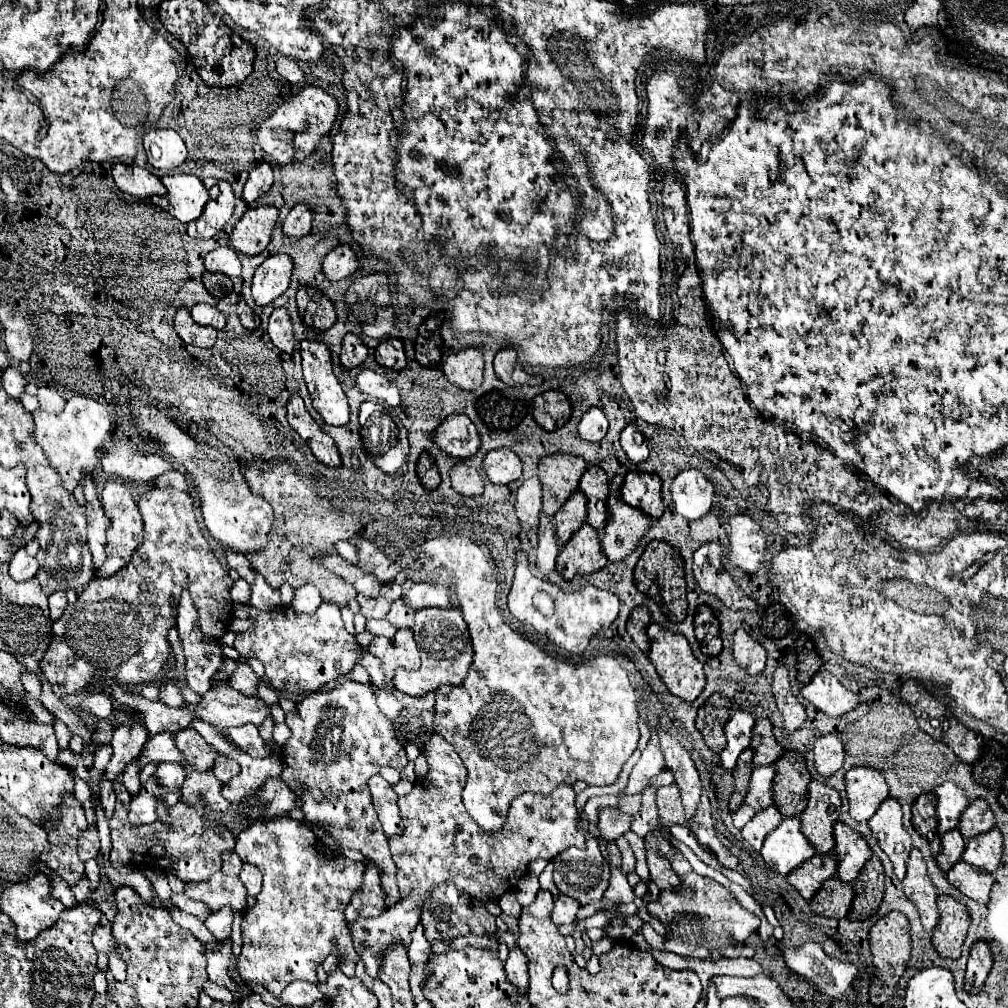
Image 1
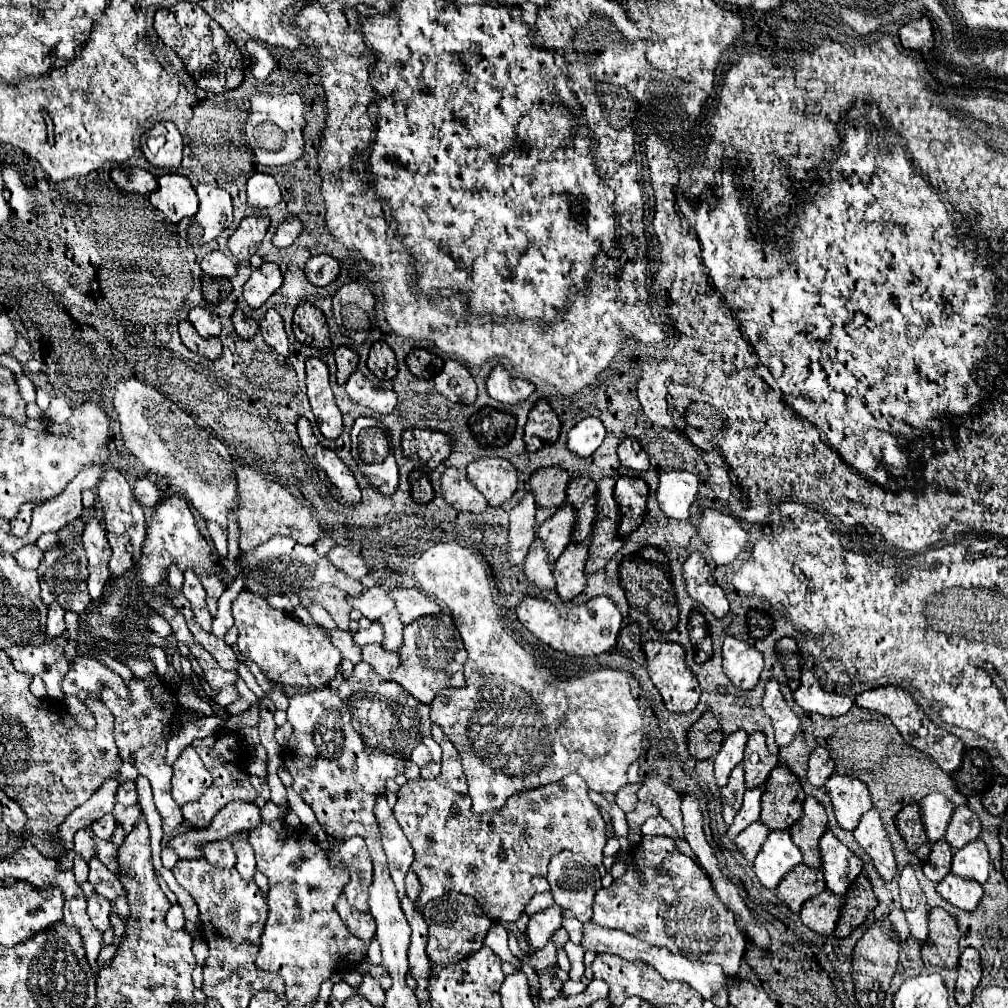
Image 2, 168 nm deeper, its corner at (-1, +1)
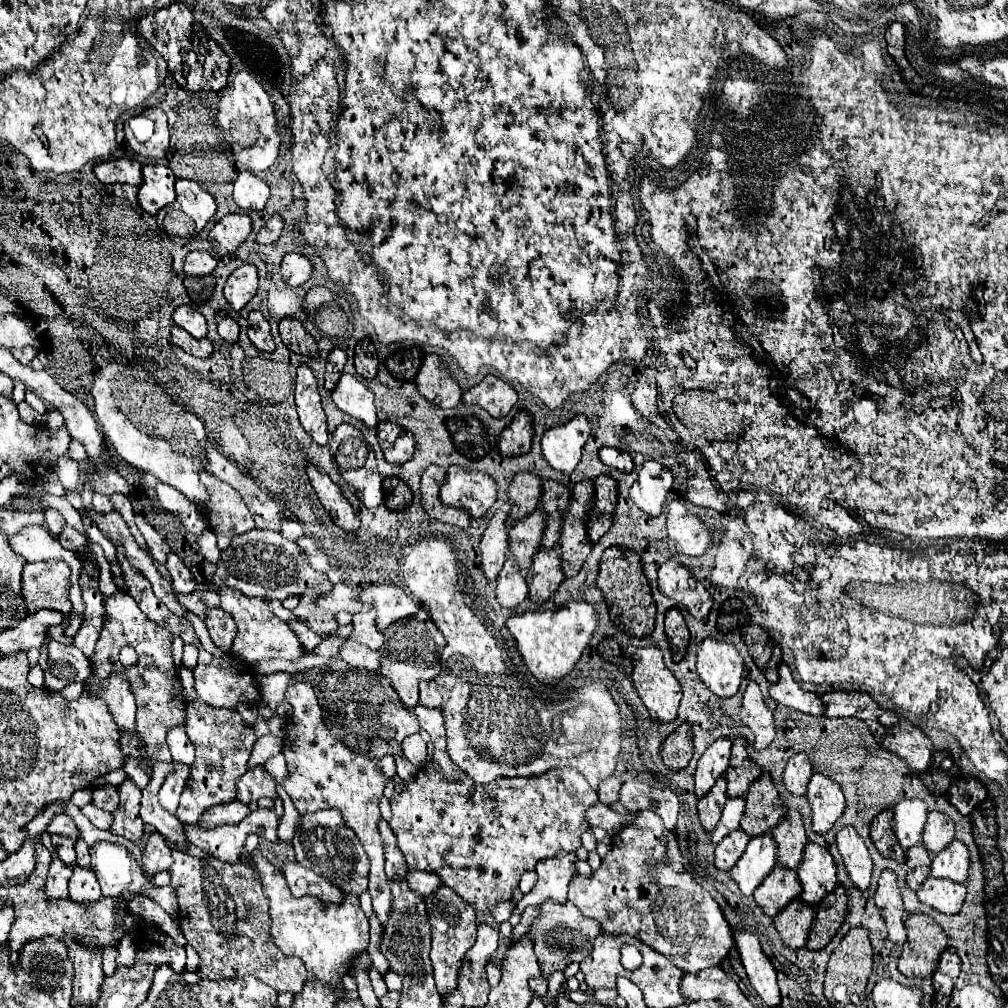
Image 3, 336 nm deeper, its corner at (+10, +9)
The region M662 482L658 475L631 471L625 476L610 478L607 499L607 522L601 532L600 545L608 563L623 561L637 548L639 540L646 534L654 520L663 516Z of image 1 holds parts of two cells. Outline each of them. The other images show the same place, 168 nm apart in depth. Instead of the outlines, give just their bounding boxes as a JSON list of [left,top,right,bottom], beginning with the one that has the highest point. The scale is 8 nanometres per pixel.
[[620,470,664,520],[600,476,654,563]]

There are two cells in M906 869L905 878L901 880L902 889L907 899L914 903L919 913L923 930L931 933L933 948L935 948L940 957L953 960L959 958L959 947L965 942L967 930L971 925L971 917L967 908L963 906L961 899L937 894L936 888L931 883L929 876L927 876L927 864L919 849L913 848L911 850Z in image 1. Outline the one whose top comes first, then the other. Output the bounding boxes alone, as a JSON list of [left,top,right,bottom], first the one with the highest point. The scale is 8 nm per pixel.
[[901,848,939,932],[931,895,971,960]]

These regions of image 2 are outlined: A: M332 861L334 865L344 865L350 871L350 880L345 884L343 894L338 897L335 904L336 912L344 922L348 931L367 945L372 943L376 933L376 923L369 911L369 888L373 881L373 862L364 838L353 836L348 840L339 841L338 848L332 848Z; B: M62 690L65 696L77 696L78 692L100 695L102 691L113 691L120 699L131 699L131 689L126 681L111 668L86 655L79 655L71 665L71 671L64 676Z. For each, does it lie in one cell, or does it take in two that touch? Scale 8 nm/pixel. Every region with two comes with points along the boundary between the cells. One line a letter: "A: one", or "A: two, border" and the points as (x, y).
A: two, border (343, 892), (344, 898), (350, 906), (360, 911), (368, 911)
B: one

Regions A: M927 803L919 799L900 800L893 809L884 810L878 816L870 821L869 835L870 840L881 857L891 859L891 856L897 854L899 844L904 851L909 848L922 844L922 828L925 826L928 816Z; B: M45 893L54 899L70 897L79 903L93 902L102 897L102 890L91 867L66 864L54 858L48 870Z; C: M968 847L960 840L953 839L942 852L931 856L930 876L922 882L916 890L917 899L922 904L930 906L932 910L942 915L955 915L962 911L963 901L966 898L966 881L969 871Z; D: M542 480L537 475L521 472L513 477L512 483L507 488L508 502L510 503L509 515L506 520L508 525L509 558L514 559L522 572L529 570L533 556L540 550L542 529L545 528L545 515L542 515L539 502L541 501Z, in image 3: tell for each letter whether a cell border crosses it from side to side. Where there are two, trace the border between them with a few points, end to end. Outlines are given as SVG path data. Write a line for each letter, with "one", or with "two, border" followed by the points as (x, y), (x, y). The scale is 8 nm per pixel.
A: two, border (892, 809), (891, 828), (898, 844)
B: two, border (74, 865), (67, 883), (69, 896)
C: two, border (930, 875), (934, 878), (950, 879), (965, 885)
D: two, border (538, 505), (532, 512), (509, 528)

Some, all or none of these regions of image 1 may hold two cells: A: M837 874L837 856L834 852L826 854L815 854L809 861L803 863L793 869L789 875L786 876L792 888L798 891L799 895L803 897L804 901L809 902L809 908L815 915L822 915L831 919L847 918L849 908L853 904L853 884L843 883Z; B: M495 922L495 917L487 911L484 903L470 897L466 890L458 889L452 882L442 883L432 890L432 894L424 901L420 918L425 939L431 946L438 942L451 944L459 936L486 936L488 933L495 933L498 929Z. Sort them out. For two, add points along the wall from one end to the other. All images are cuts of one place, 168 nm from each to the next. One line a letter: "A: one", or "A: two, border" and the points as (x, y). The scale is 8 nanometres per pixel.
A: two, border (835, 876), (831, 876), (814, 893), (809, 902)
B: one

